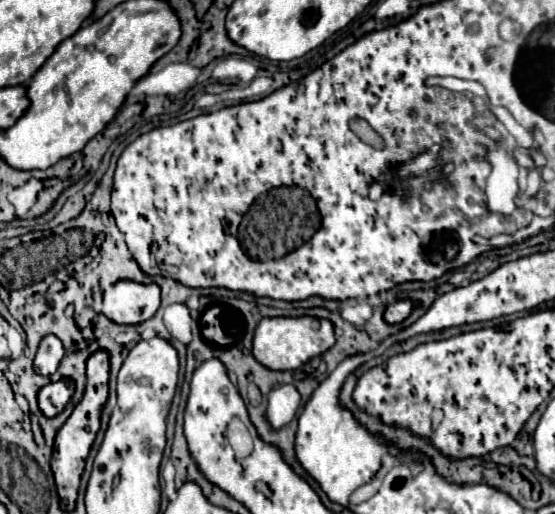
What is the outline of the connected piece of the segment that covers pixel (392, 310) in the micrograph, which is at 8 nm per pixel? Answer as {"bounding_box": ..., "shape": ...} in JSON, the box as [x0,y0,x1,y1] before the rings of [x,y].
{"bounding_box":[384,300,412,324],"shape":[[[398,300],[396,304],[390,304],[390,306],[386,308],[384,320],[386,320],[388,324],[400,324],[402,320],[408,318],[410,310],[412,310],[412,302],[410,302],[410,300]]]}

